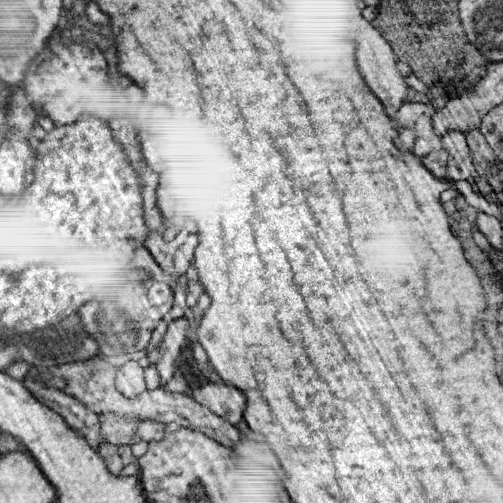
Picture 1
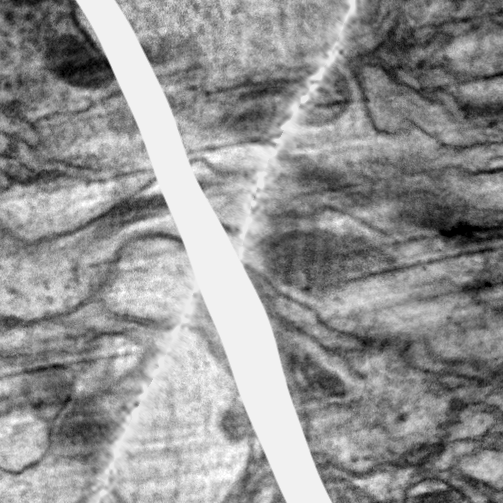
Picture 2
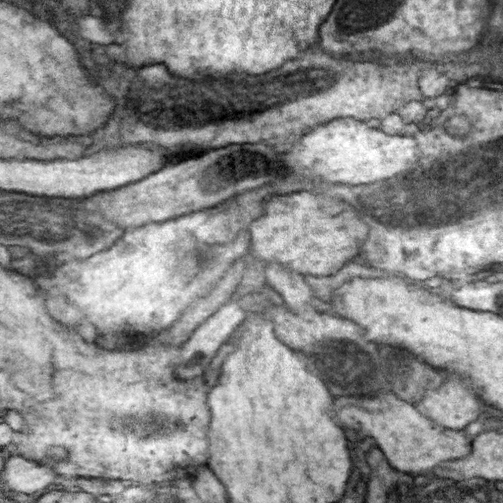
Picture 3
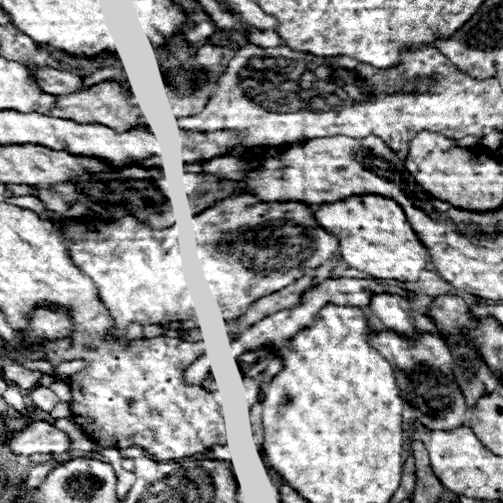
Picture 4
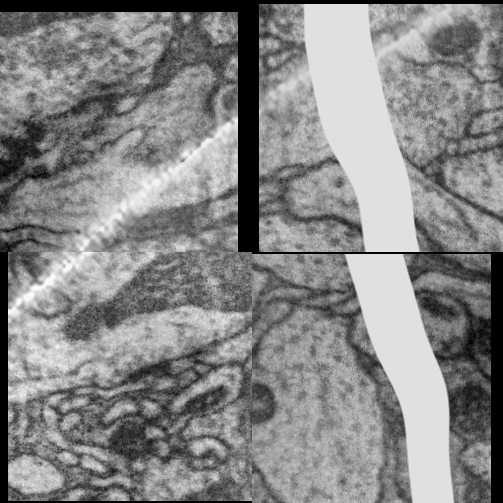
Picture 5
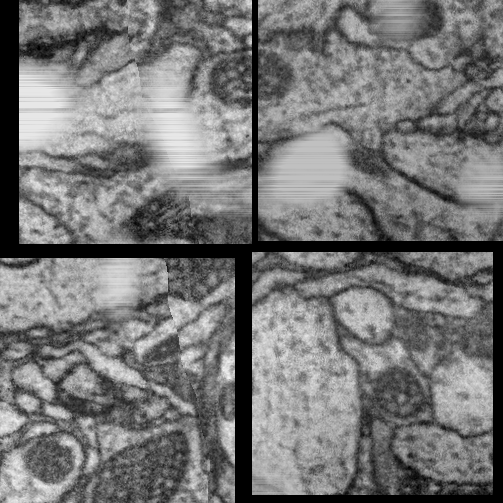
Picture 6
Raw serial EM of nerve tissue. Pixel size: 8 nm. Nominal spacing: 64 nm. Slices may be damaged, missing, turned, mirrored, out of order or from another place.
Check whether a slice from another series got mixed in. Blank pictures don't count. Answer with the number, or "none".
1

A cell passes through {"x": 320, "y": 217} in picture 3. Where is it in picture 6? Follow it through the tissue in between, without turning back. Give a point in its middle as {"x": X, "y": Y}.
{"x": 324, "y": 226}

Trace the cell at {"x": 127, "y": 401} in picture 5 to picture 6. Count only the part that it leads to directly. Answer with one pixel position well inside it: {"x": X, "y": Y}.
{"x": 54, "y": 368}

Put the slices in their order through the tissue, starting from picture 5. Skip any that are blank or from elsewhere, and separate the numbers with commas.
5, 6, 2, 4, 3

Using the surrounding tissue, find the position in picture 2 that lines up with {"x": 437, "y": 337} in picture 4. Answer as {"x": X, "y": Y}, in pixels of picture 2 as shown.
{"x": 86, "y": 366}

